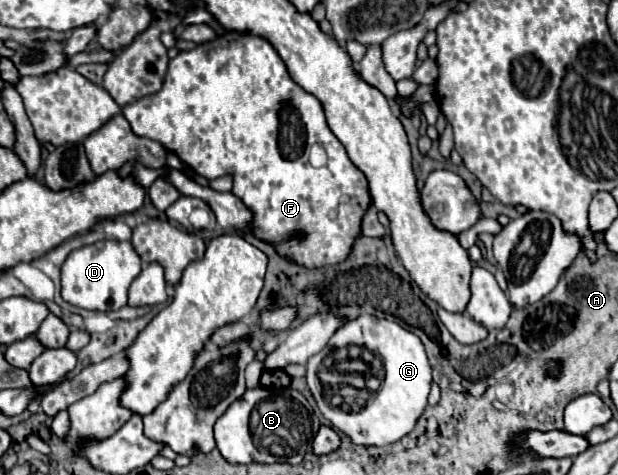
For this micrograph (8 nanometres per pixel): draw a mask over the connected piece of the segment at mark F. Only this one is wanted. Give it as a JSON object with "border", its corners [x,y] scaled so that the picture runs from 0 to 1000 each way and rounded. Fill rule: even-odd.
{"border":[[[361,67],[354,72],[348,84],[341,88],[332,88],[332,93],[322,93],[316,97],[312,105],[303,105],[303,109],[290,109],[280,126],[273,126],[273,147],[267,156],[267,173],[261,181],[261,189],[254,198],[241,198],[209,223],[199,227],[199,244],[206,248],[206,257],[212,261],[212,274],[222,282],[222,286],[231,286],[231,291],[244,291],[244,295],[254,295],[261,299],[273,320],[286,324],[293,341],[299,341],[303,349],[309,349],[319,366],[325,366],[328,375],[335,379],[348,379],[354,371],[377,371],[380,375],[380,400],[377,408],[383,417],[390,417],[396,425],[400,438],[409,442],[409,493],[422,505],[432,505],[439,509],[451,535],[477,547],[481,556],[490,556],[497,564],[516,564],[516,560],[532,560],[532,556],[545,556],[545,552],[555,552],[574,509],[574,497],[584,488],[584,459],[591,451],[591,442],[597,438],[600,429],[600,408],[597,408],[597,387],[594,387],[594,375],[591,366],[565,337],[555,303],[542,291],[542,282],[532,274],[529,265],[529,253],[526,253],[526,240],[523,240],[523,223],[519,215],[494,194],[490,185],[484,185],[474,164],[468,160],[458,126],[451,122],[451,114],[445,109],[445,101],[429,84],[429,80],[419,80],[419,76],[406,76],[406,72],[390,72],[390,67]],[[510,299],[519,299],[529,316],[529,328],[532,328],[532,341],[523,349],[523,354],[506,354],[500,345],[500,307],[510,303]],[[481,484],[490,484],[497,497],[494,501],[484,501],[481,497]]]}

